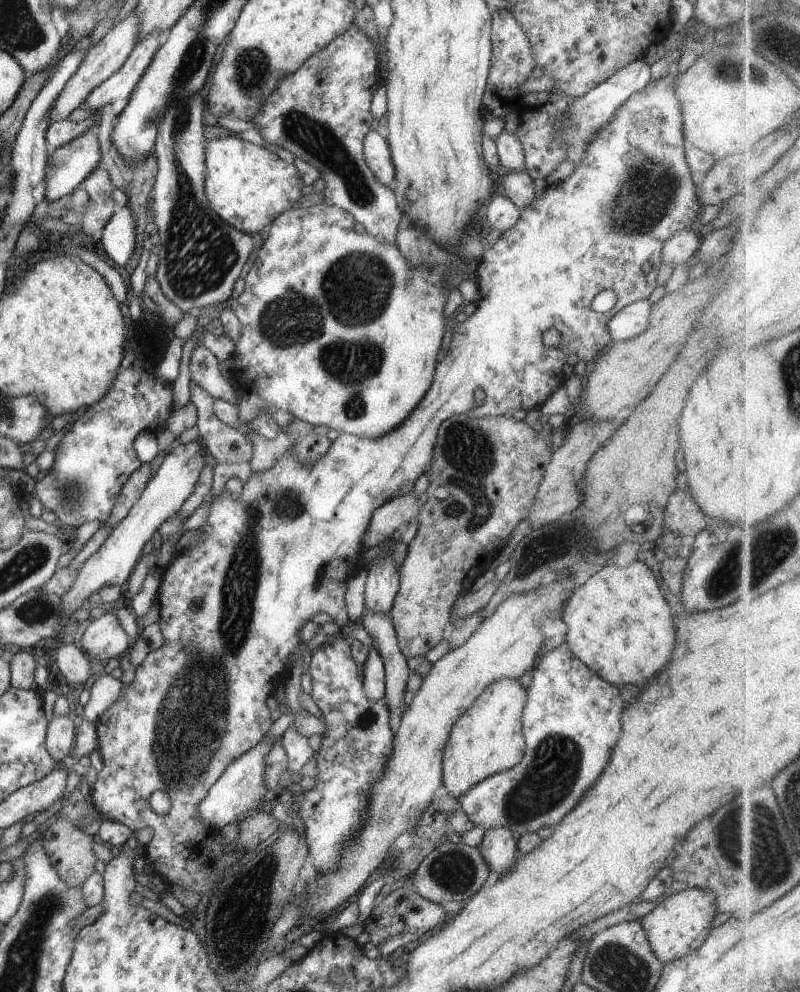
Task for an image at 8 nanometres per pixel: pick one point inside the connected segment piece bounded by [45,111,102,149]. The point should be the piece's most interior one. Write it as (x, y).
(62, 132)

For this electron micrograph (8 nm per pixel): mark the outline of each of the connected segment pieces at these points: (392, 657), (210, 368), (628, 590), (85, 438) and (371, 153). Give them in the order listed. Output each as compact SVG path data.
M368 611L360 625L364 626L372 638L372 646L378 651L385 666L385 695L383 700L389 708L390 719L396 714L400 716L410 669L408 668L407 656L404 656L399 649L391 618L389 614L383 615Z
M200 342L192 351L189 370L191 380L195 380L214 399L222 399L227 403L238 406L239 391L226 380L219 371L219 361L216 356Z
M636 560L626 566L606 565L575 589L564 603L560 616L567 626L564 646L606 682L615 687L630 684L640 690L673 656L676 637L670 610L671 606L664 599L654 574L645 563Z
M129 321L129 339L125 342L121 367L114 379L112 388L102 400L90 405L84 414L70 426L68 432L64 434L55 448L54 463L48 471L42 473L36 479L34 496L42 502L44 511L54 512L57 518L55 523L60 529L77 530L82 524L91 520L96 520L100 524L106 523L122 487L128 482L132 473L142 464L133 447L134 439L143 430L150 430L150 432L159 434L162 430L167 429L167 420L174 410L172 397L174 391L172 384L163 380L156 373L158 363L150 357L149 352L151 343L163 342L163 346L168 346L172 333L170 325L162 322L154 328L147 323L147 327L149 330L147 333L148 339L143 332L143 328L139 329L134 321Z
M377 131L367 133L363 140L363 155L378 182L390 186L395 178L395 168L387 138L383 138Z

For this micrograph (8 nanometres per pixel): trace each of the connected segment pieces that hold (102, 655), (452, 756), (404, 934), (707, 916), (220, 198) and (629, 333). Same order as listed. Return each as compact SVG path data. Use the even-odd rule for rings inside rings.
M115 608L93 620L81 633L80 648L90 660L107 662L110 658L124 655L128 648L128 634L118 624Z
M500 679L462 713L454 723L442 753L442 782L451 797L458 799L474 785L493 774L514 768L524 756L522 715L527 701L527 690L518 681Z
M412 882L406 886L393 890L365 920L364 938L378 948L381 956L397 955L398 949L405 947L408 942L416 942L422 934L430 932L432 928L446 922L450 915L444 908L436 903L422 898Z
M690 888L662 900L656 908L640 919L640 923L653 953L658 960L667 963L698 950L719 920L715 894L712 891Z
M237 134L217 137L216 140L208 140L205 152L205 193L213 211L224 222L240 232L249 234L262 234L262 230L272 224L274 219L283 212L296 208L300 198L304 196L305 184L301 179L294 163L286 162L275 153L260 145L255 145Z
M649 299L633 302L619 310L607 324L612 341L633 339L647 330L652 302Z

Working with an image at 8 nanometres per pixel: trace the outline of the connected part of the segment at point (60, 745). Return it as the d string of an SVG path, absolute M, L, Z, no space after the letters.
M54 716L48 723L45 745L55 761L72 761L76 731L77 728L74 727L70 717Z

